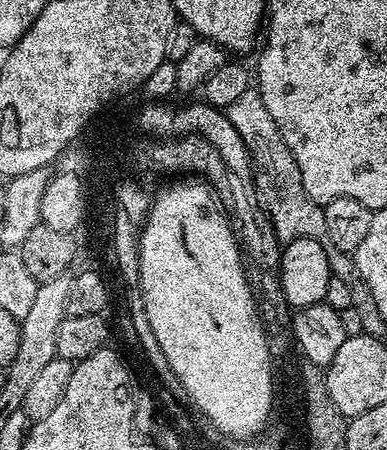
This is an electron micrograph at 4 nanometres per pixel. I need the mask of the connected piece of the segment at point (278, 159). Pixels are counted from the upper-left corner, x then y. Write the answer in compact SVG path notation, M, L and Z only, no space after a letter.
M251 89L224 108L224 112L231 125L235 125L239 137L243 137L243 145L247 145L247 153L253 159L257 197L263 204L265 214L269 216L277 241L284 245L296 239L321 239L325 234L324 206L307 197L299 165L295 165L295 157L291 157L291 149L287 149L287 141L283 141L279 125L271 121L271 113L267 113L263 97L257 90Z

